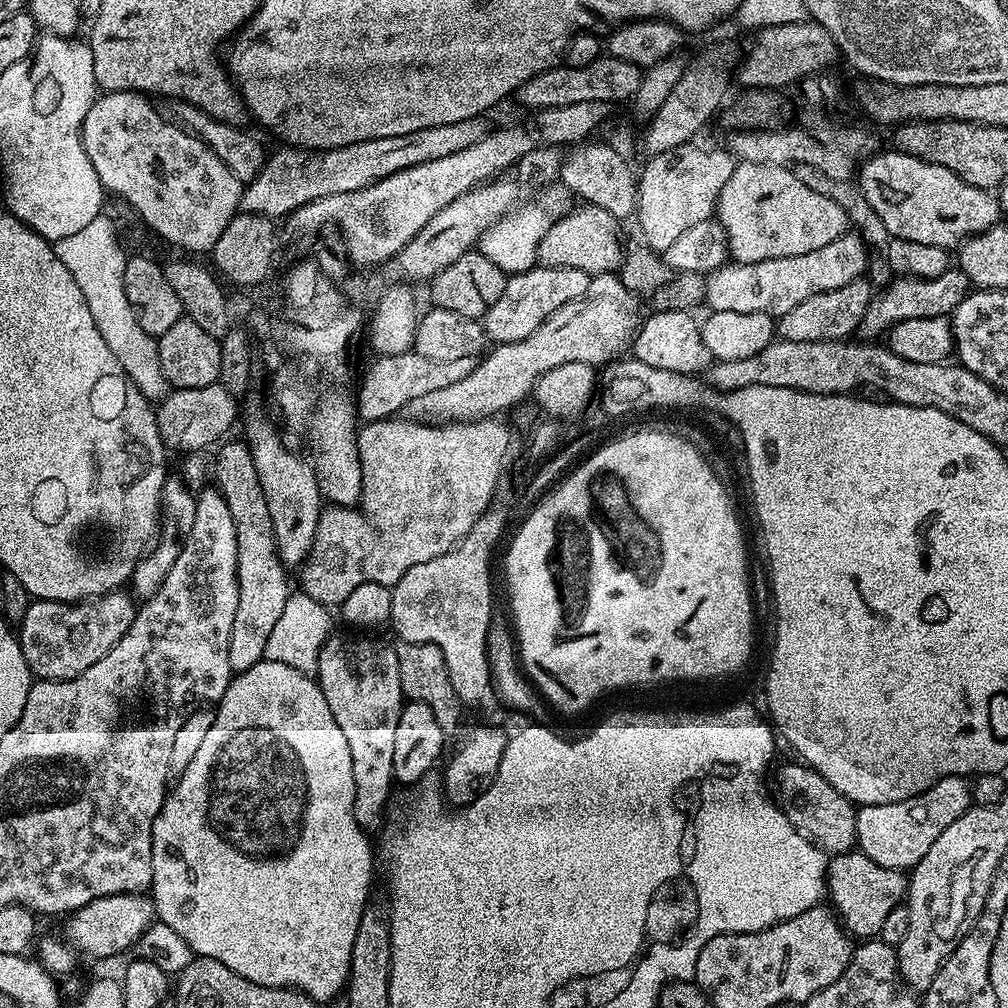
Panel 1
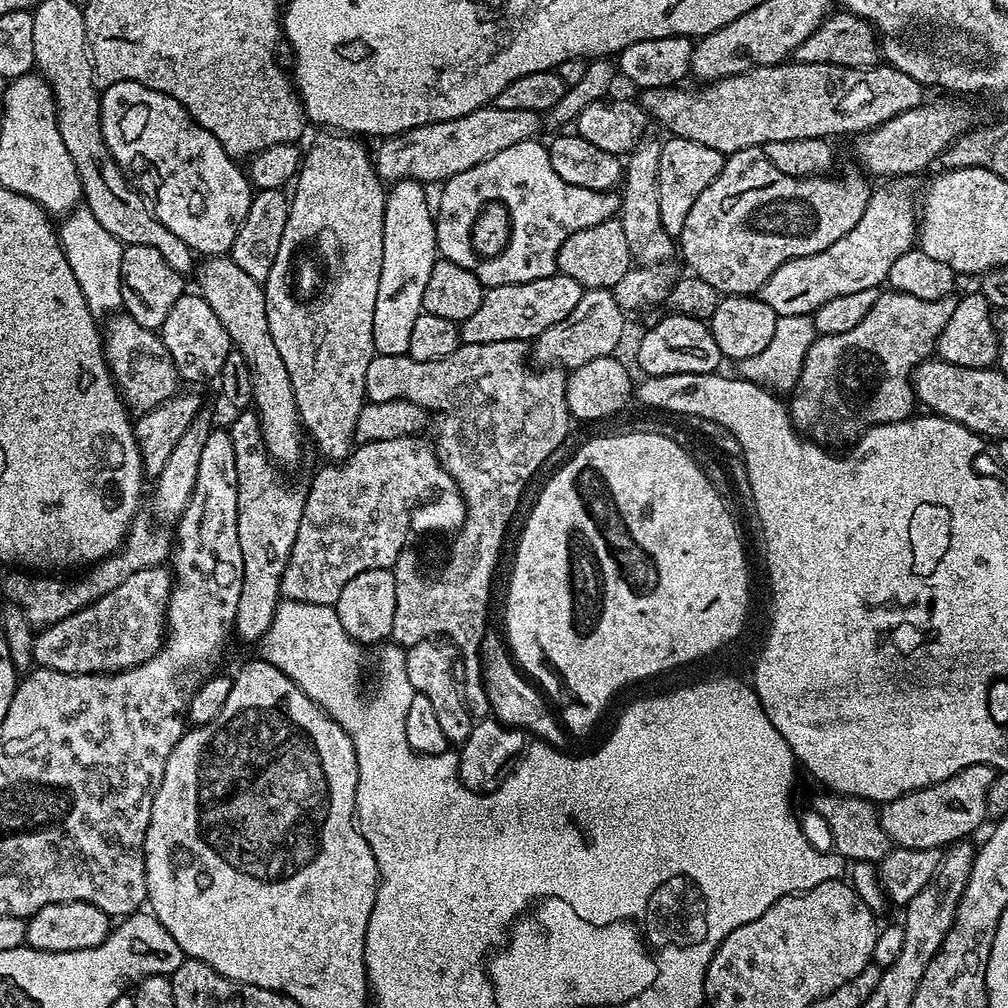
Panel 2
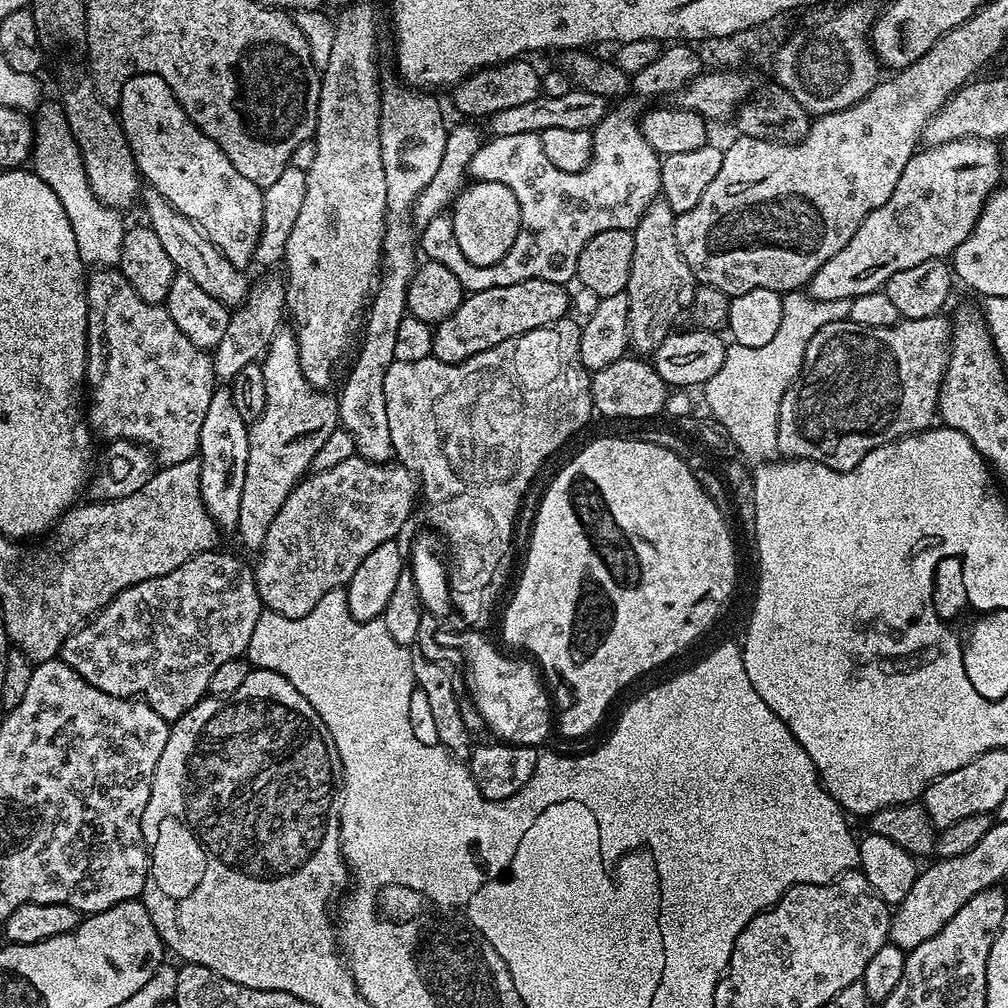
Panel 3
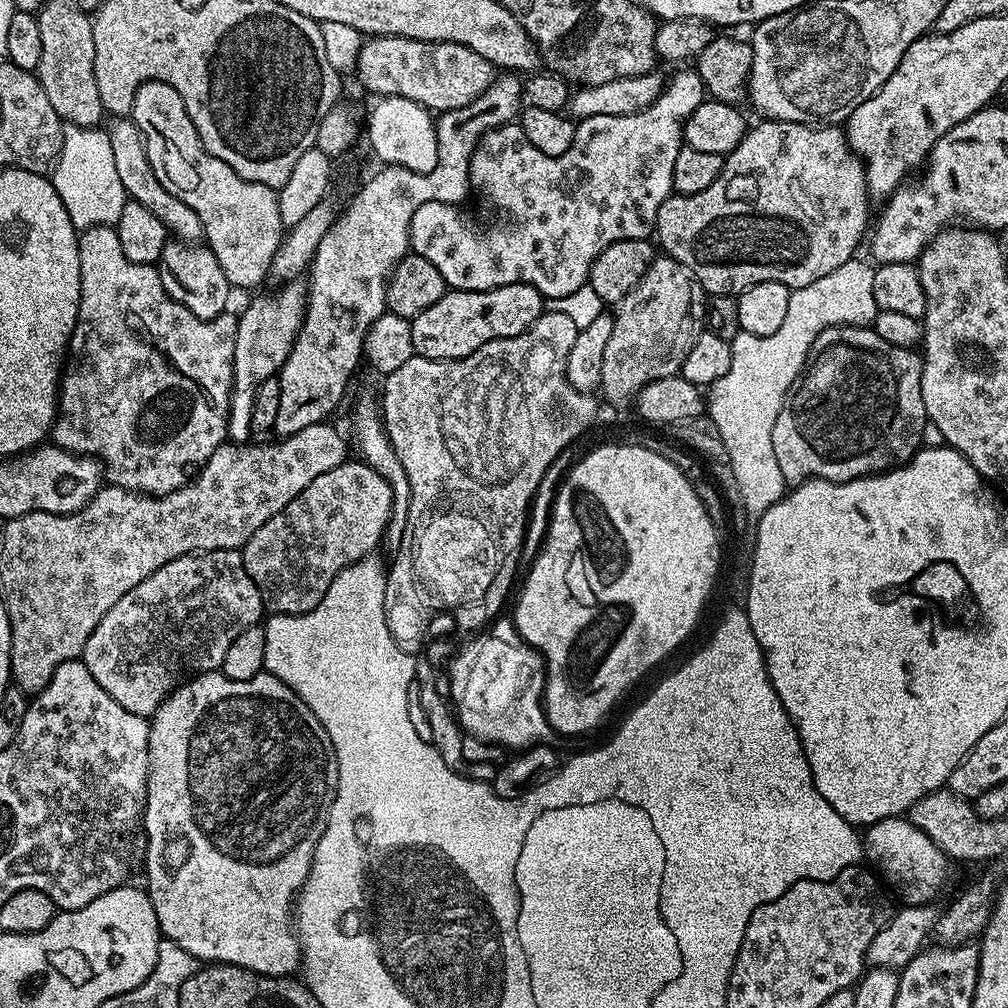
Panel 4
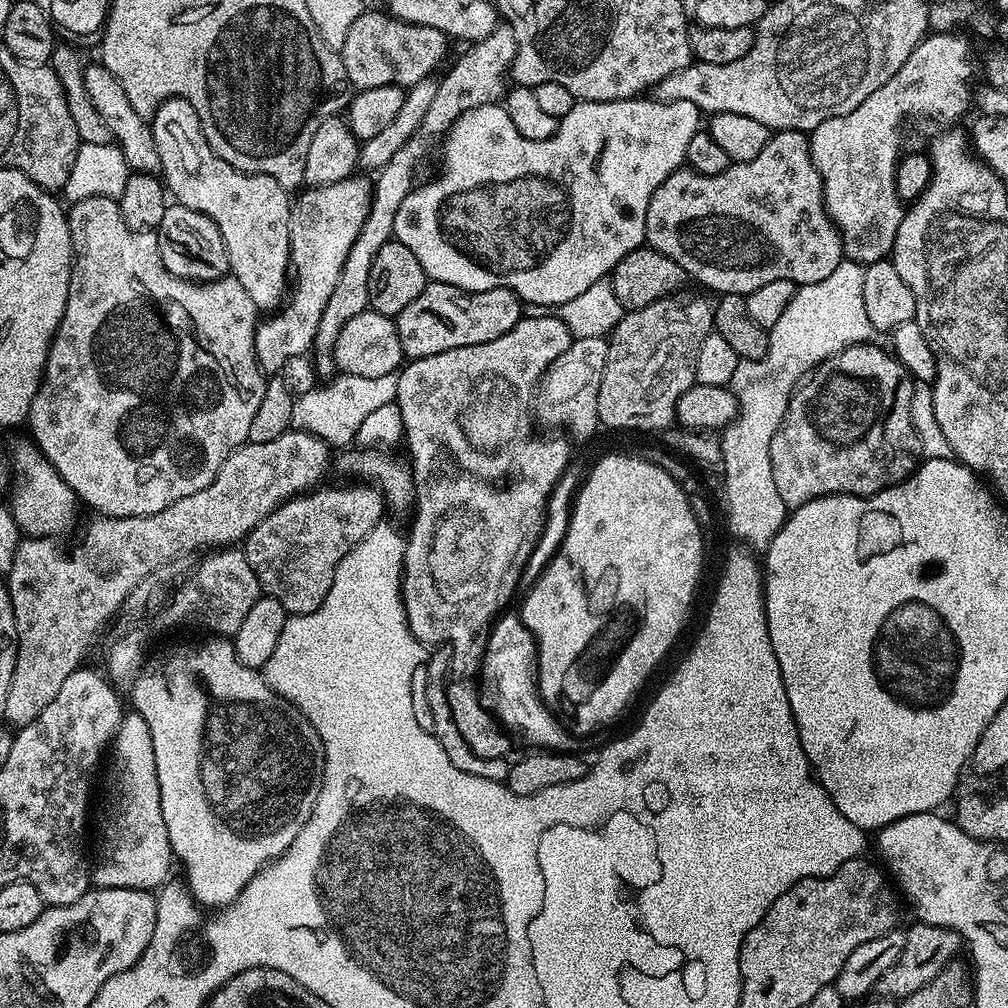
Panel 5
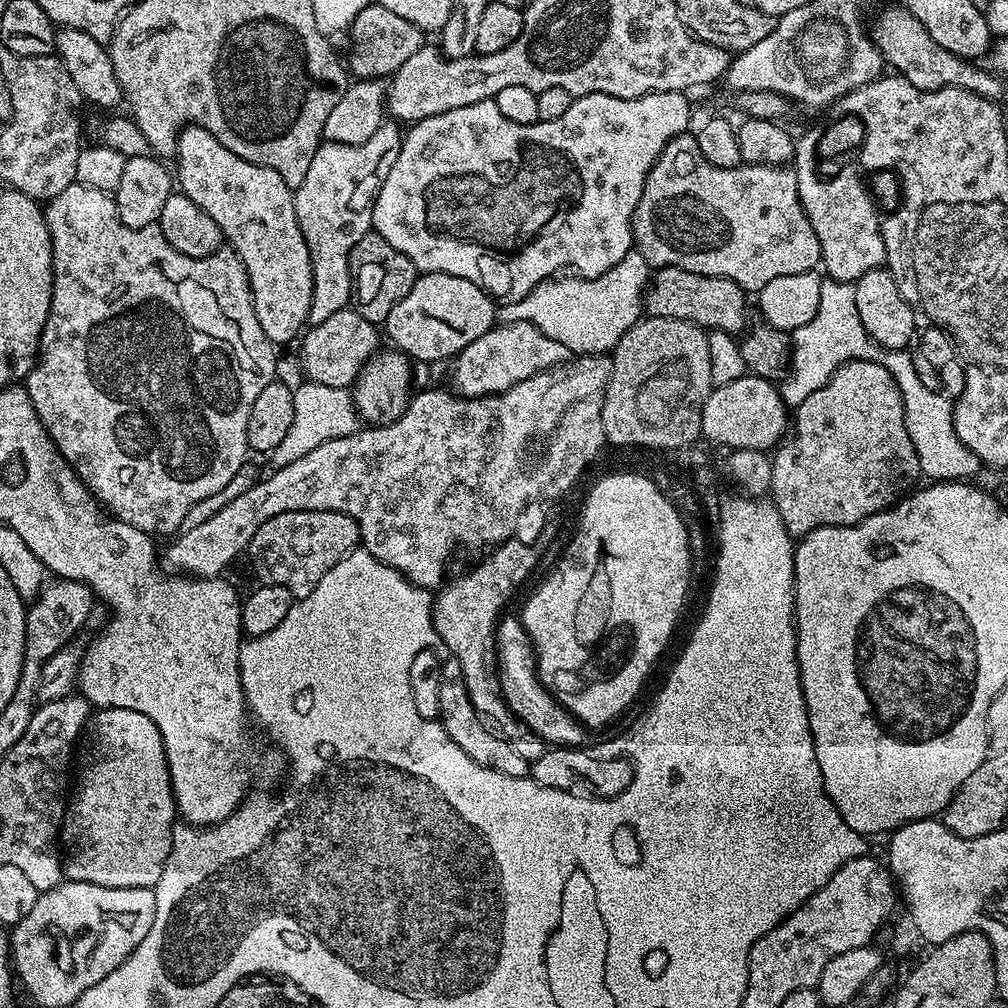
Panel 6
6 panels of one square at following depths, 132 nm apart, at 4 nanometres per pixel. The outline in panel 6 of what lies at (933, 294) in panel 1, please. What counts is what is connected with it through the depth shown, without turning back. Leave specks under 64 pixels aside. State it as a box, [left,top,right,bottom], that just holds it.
[770,360,922,538]

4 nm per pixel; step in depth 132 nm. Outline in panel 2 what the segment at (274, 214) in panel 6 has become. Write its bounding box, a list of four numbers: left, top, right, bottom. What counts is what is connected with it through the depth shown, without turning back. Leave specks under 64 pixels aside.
[100,82,254,257]

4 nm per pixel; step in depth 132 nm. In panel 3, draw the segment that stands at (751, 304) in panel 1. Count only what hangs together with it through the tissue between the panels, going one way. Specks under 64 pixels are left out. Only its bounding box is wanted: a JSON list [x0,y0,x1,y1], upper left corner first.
[806,138,1001,302]

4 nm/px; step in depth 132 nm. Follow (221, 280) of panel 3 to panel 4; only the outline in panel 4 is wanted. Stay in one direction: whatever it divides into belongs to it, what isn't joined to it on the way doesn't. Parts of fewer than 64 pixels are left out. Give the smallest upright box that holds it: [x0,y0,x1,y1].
[106,118,204,241]

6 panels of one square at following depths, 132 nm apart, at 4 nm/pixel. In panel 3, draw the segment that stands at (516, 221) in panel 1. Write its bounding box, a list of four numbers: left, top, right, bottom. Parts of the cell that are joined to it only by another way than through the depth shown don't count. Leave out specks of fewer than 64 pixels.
[418,114,661,293]

